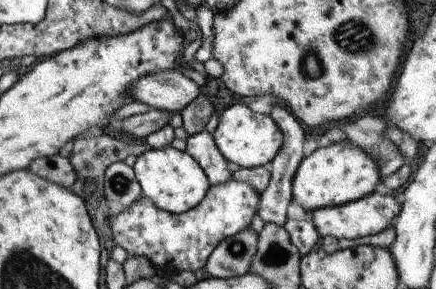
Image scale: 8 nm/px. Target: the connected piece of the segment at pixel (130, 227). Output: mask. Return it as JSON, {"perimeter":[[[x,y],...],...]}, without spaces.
{"perimeter":[[[232,179],[226,184],[210,185],[205,200],[182,214],[162,210],[142,198],[111,217],[110,228],[117,246],[122,246],[129,256],[144,256],[154,267],[198,272],[225,238],[250,227],[258,210],[259,195],[250,184]]]}

